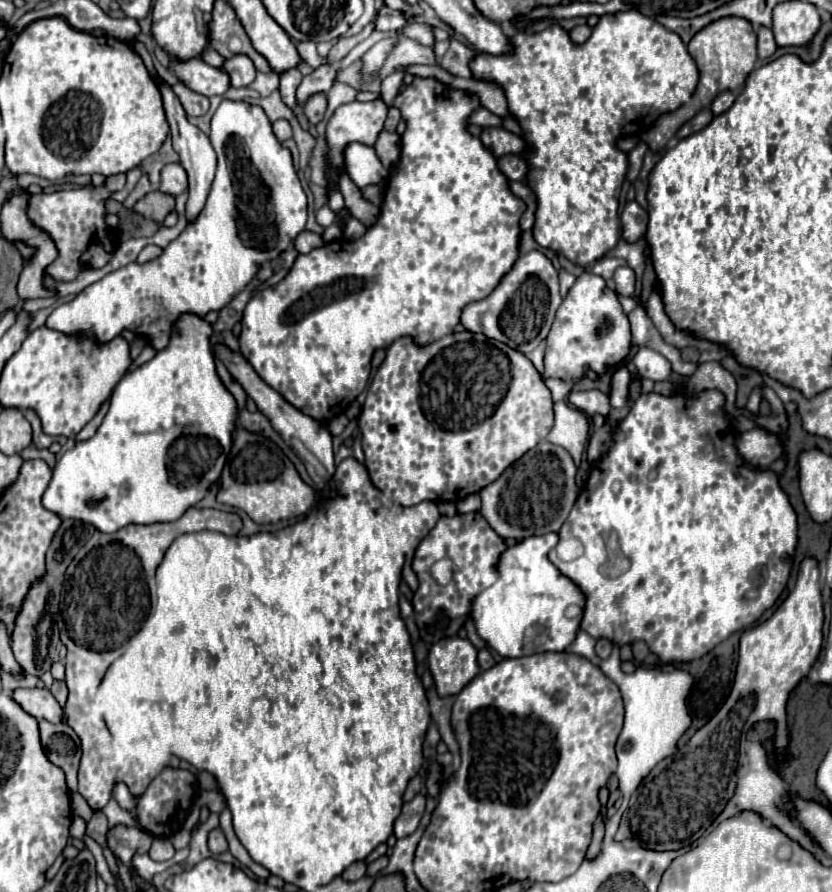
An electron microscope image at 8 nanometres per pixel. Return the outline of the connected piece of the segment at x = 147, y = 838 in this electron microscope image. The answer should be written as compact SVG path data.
M116 825L106 833L106 843L110 851L126 865L132 867L132 857L140 851L146 853L152 845L152 835L142 827Z

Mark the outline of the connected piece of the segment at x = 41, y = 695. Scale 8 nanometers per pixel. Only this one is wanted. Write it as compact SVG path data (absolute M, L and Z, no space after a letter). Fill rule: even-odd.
M16 689L14 691L14 701L32 717L36 719L46 719L50 723L62 721L64 713L54 695L48 689Z

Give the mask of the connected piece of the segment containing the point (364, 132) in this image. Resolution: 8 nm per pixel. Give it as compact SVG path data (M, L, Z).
M382 99L368 101L368 103L348 103L340 105L326 129L328 135L328 145L332 149L332 161L330 169L332 175L342 167L342 149L352 143L364 143L364 145L374 145L378 133L384 127L384 119L388 113L388 105Z

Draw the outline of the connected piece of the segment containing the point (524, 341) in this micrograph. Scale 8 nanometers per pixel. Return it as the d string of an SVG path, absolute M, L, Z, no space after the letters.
M530 251L516 259L512 269L500 279L498 287L486 299L466 305L460 321L468 331L484 333L486 337L502 341L526 355L548 337L560 303L558 271L544 253Z

